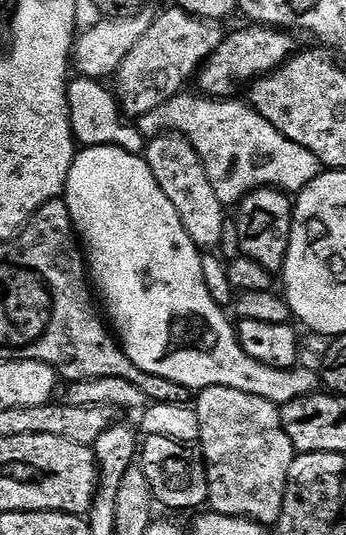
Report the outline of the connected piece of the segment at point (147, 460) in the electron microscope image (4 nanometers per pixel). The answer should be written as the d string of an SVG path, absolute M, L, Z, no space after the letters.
M146 436L139 449L137 466L145 473L149 489L153 489L153 497L160 508L194 512L199 509L194 507L204 506L208 502L209 473L199 445L173 441L173 437Z

